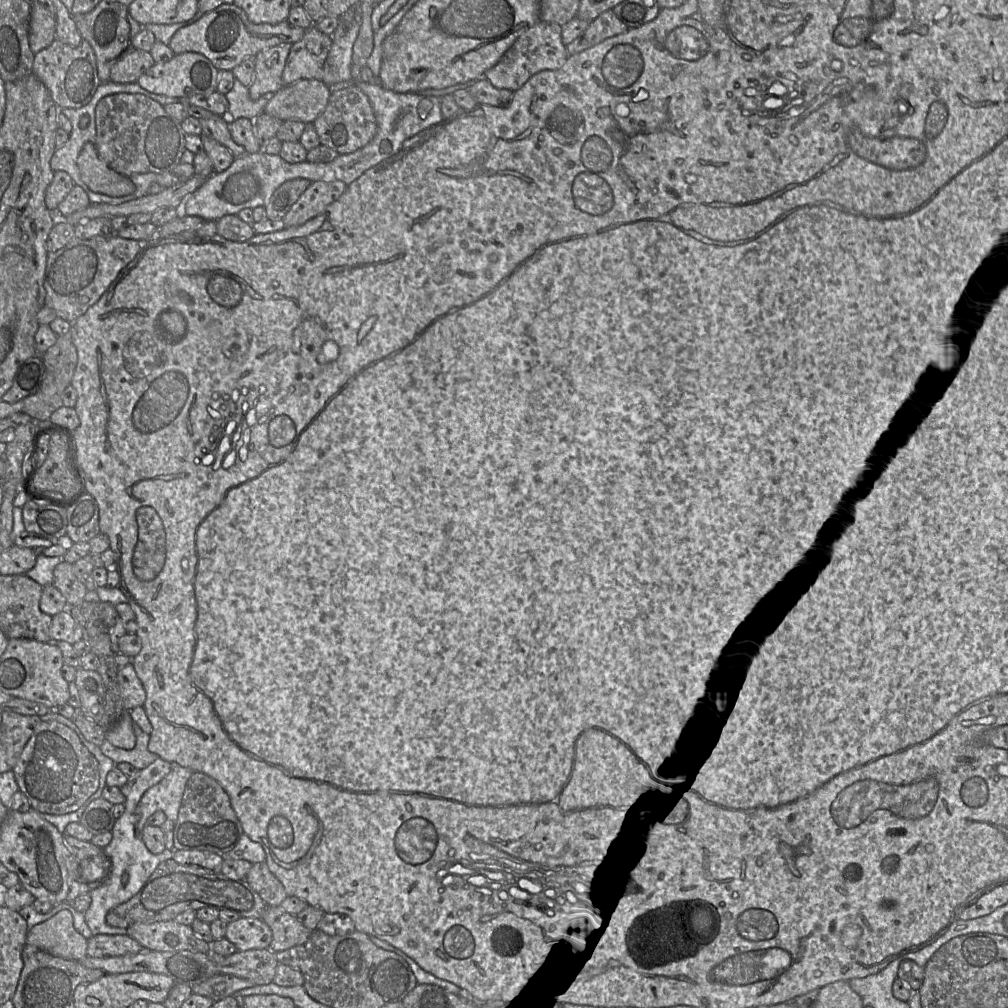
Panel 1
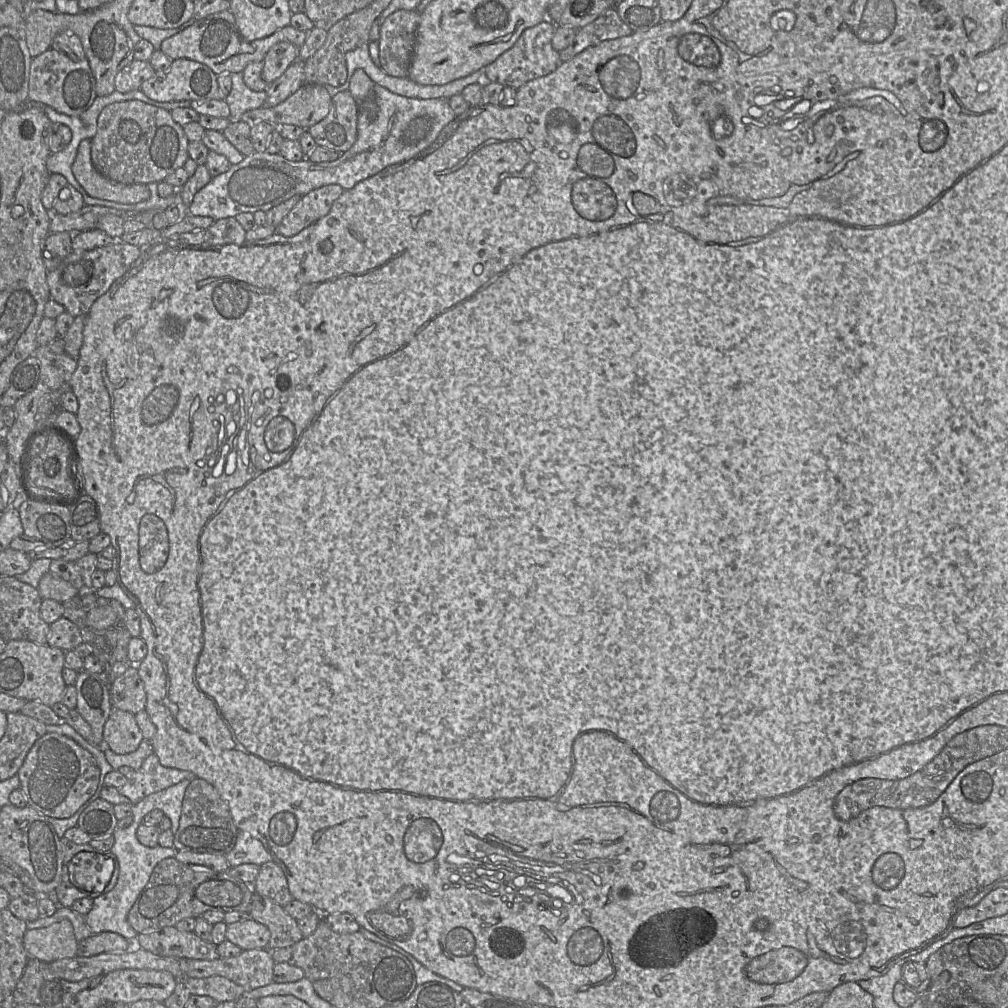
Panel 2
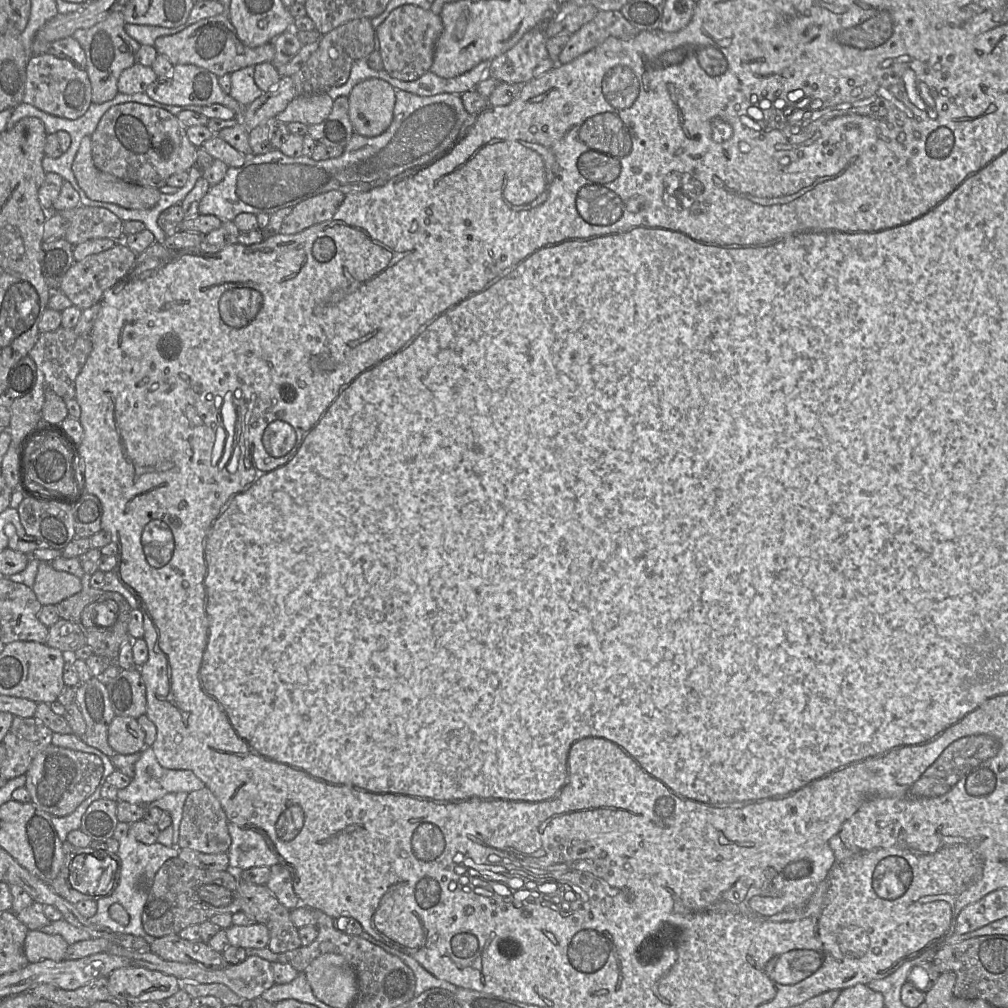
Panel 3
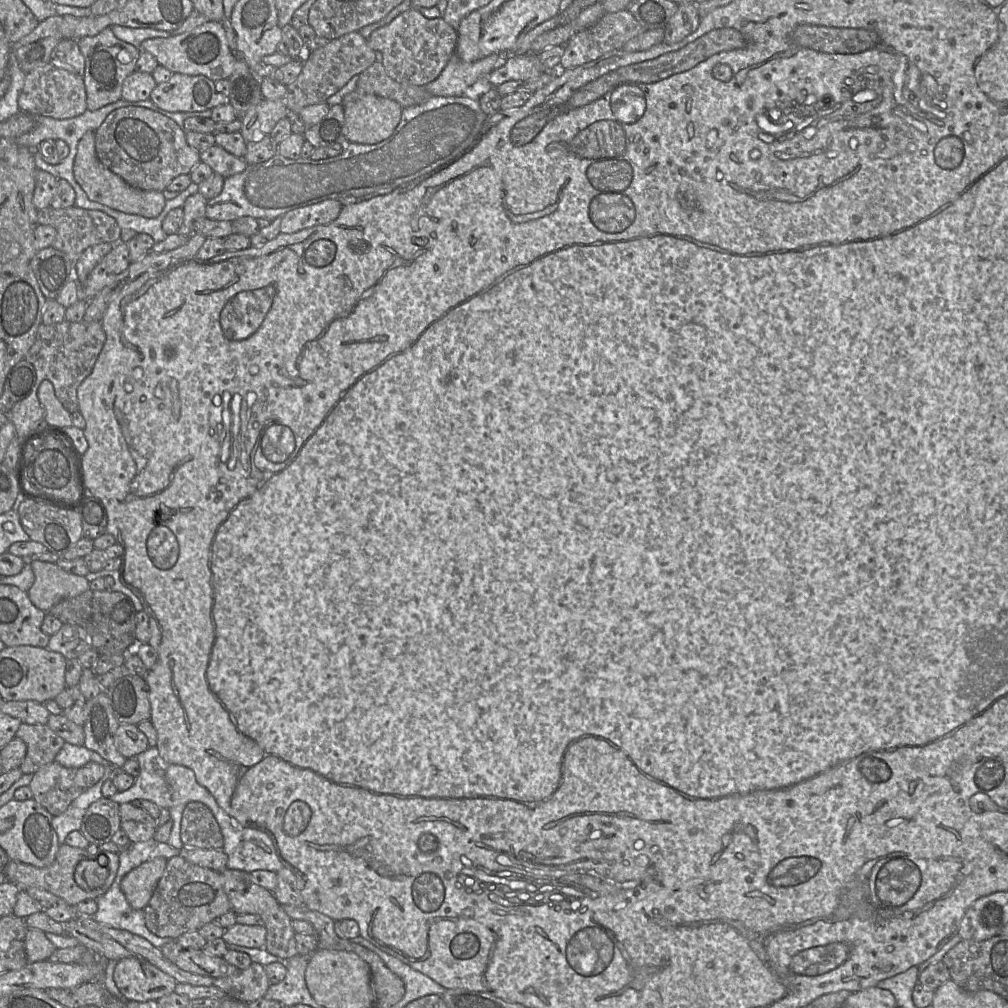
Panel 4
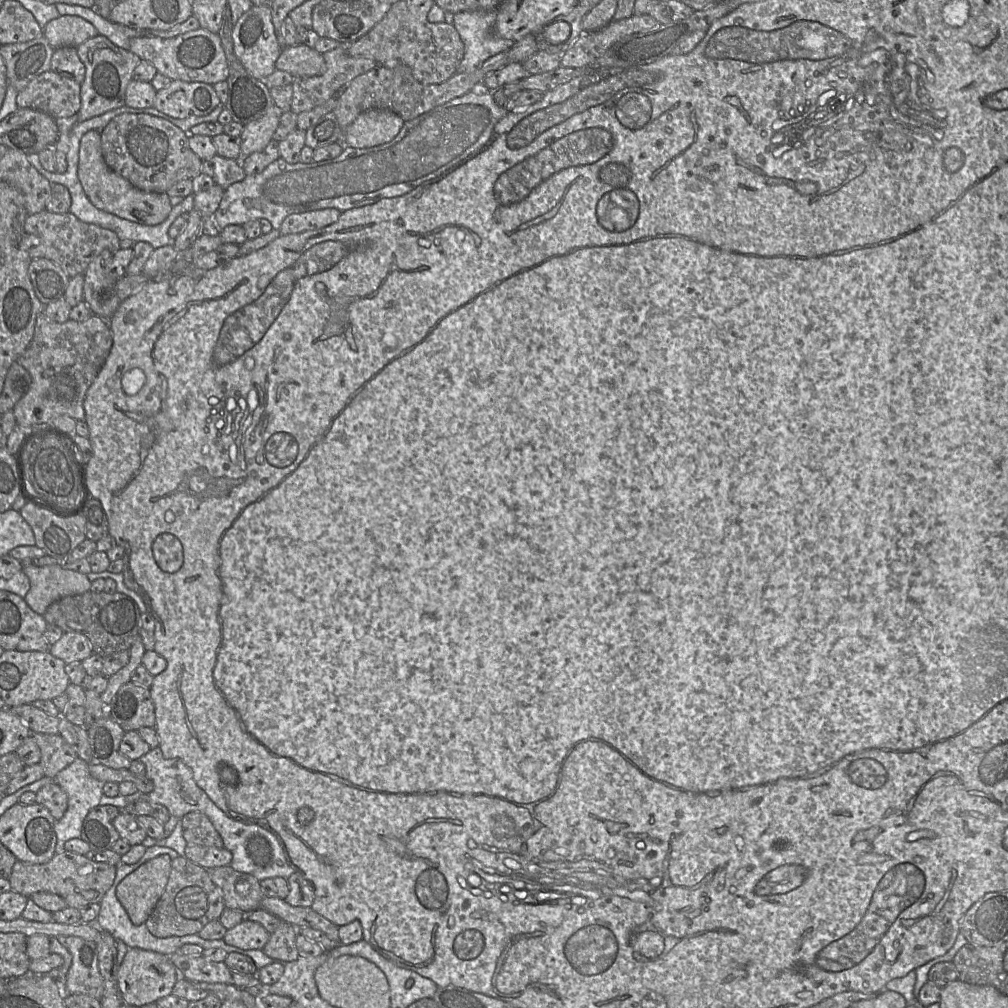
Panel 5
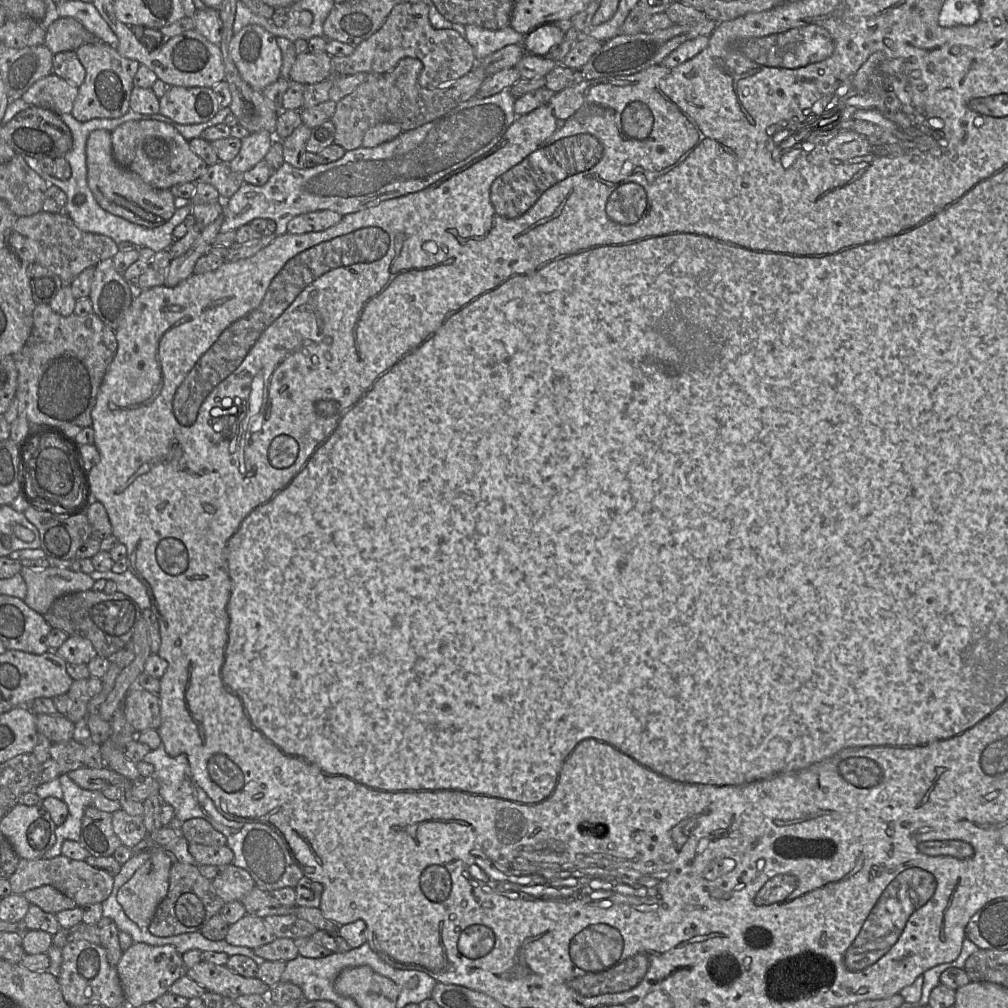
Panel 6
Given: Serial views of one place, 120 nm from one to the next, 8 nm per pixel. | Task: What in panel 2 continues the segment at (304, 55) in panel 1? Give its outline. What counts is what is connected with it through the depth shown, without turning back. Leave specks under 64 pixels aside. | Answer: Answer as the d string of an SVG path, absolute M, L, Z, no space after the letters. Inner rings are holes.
M295 60L286 71L268 84L267 98L263 106L273 107L287 99L305 84L304 61Z

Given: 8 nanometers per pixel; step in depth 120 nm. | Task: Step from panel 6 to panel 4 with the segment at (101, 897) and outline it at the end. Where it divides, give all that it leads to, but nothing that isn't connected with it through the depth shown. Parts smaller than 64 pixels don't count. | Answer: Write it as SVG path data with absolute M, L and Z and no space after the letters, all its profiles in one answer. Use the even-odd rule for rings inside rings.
M63 843L59 846L53 863L47 867L39 868L30 864L10 860L3 873L7 881L13 883L19 890L26 890L30 887L36 887L46 890L61 898L66 904L75 907L84 900L96 900L99 896L106 893L112 885L119 868L119 856L116 853L103 851L99 856L90 854L87 849L77 848ZM82 860L96 860L101 866L107 866L108 877L105 883L98 889L83 889L74 879L74 871L78 863Z

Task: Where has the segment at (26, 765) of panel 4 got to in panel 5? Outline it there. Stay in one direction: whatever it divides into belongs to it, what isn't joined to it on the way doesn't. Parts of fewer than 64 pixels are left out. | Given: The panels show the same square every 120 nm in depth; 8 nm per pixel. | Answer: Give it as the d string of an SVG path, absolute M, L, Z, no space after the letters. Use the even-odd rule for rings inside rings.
M32 733L31 736L40 748L39 763L47 777L55 778L59 771L78 757L72 746L60 734Z

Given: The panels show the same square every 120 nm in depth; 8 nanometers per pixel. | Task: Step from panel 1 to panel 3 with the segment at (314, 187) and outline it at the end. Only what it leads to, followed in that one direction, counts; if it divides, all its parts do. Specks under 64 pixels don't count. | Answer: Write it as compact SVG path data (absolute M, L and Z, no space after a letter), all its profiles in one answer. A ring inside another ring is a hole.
M331 190L300 202L284 218L280 233L296 234L312 225L330 220L344 197L341 191Z

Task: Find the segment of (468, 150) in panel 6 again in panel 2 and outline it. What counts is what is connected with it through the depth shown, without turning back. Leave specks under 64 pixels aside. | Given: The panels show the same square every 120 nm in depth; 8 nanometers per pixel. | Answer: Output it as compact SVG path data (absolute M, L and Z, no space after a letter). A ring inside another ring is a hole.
M375 84L375 101L377 114L373 117L368 110L359 108L357 123L357 139L353 146L341 153L334 161L312 162L306 157L301 161L290 161L280 153L254 152L245 156L238 164L231 164L230 168L213 177L208 184L200 189L194 196L192 203L187 208L187 214L192 216L207 216L214 221L235 217L239 213L268 211L271 208L287 201L293 196L304 196L319 187L329 184L338 184L344 190L353 188L357 183L372 177L383 169L405 162L427 148L439 135L441 130L455 117L449 102L444 98L420 99L410 98L391 92L387 88Z

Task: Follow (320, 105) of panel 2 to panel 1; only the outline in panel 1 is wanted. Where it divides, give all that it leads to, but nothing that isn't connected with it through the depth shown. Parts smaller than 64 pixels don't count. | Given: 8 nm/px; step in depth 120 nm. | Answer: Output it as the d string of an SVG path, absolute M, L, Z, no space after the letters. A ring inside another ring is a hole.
M301 79L275 92L264 112L282 121L312 123L323 113L330 96L330 88L323 81Z

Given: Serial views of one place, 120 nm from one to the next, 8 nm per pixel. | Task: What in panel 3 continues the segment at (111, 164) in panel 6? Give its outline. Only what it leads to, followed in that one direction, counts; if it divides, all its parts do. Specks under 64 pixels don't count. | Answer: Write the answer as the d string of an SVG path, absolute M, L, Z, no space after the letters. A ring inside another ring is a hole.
M85 136L81 140L80 147L72 163L72 172L79 187L89 199L94 201L113 203L126 209L144 210L154 207L160 198L161 192L158 188L127 183L97 169L92 160L91 139L89 136Z

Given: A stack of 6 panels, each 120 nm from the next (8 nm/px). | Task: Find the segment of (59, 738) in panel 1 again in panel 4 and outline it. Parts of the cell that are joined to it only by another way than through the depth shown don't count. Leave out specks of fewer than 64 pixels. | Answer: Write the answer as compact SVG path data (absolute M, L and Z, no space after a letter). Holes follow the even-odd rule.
M53 761L33 774L29 788L38 804L52 816L58 816L81 793L96 784L103 774L104 767L95 762L67 768Z

